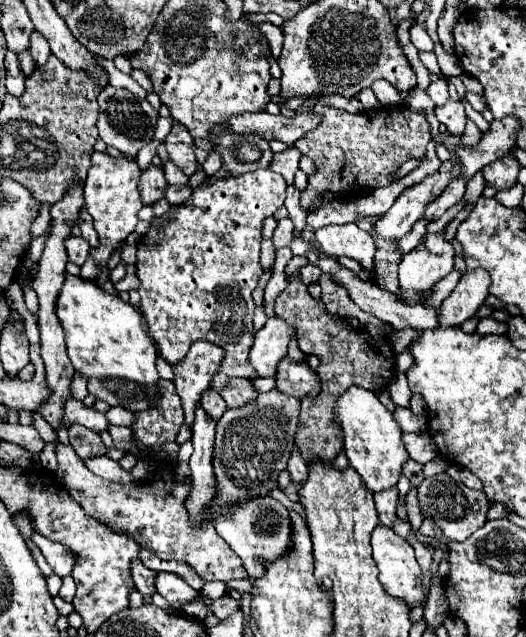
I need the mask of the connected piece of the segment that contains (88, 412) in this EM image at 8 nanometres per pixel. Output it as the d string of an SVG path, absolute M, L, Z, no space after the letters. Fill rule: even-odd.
M67 399L65 407L63 407L63 419L61 423L55 427L55 433L59 429L69 429L73 425L83 425L95 433L103 433L109 431L109 421L105 417L105 413L99 413L93 407L87 407L83 401L77 399Z

